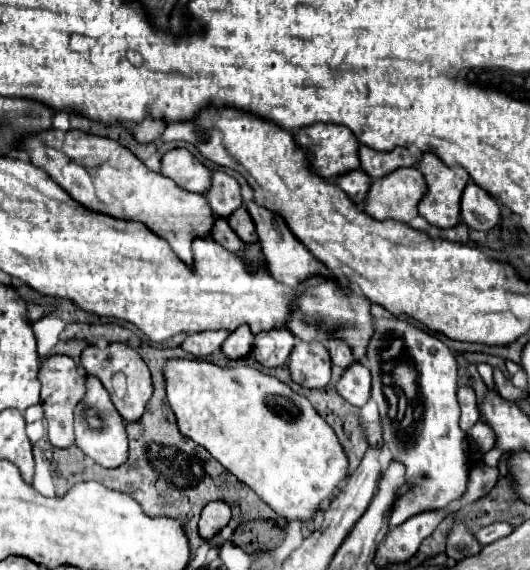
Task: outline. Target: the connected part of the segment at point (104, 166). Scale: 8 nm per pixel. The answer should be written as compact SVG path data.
M52 128L26 138L20 150L34 166L46 170L50 178L54 178L54 182L58 182L58 186L62 186L78 204L112 218L142 222L154 234L164 238L176 256L190 268L194 266L192 242L196 238L210 238L212 234L216 216L204 194L182 190L174 180L148 170L142 160L114 140L80 130L62 132Z

